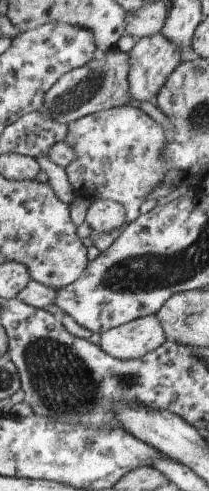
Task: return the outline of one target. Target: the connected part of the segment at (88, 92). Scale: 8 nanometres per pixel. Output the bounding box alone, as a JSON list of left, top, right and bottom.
[40,49,167,124]

